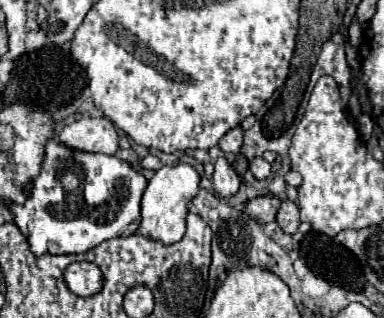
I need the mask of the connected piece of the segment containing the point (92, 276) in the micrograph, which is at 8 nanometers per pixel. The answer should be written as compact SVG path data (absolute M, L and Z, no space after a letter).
M74 262L66 268L64 280L68 288L78 296L92 296L102 288L102 276L98 268L90 268L88 262Z

